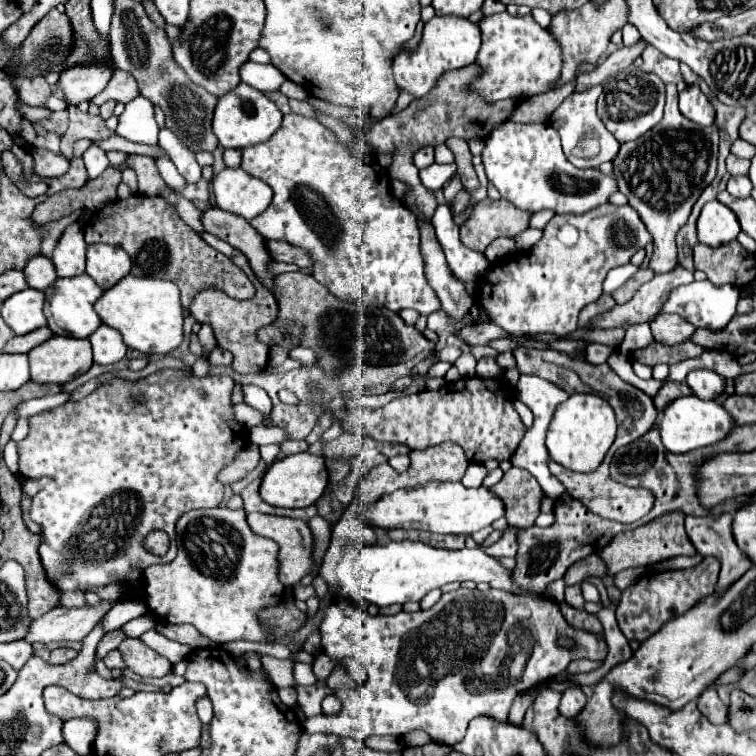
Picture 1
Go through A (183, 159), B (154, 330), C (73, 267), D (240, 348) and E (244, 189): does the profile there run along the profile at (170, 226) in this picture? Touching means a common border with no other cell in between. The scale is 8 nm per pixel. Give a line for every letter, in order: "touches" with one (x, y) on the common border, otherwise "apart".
A: apart
B: touches (165, 280)
C: touches (83, 235)
D: touches (221, 289)
E: apart

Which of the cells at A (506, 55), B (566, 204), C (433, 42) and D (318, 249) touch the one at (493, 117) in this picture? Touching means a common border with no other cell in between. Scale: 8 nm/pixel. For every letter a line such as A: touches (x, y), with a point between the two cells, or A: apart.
A: touches (496, 100)
B: touches (496, 128)
C: touches (440, 78)
D: touches (410, 209)

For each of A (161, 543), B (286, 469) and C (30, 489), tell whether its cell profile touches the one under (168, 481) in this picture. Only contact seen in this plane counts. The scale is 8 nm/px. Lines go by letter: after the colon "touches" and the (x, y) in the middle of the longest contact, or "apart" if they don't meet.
A: touches (154, 553)
B: apart
C: touches (38, 478)

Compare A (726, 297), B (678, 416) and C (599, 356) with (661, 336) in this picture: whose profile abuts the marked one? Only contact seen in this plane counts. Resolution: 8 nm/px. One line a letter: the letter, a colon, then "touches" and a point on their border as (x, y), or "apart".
A: touches (680, 317)
B: apart
C: apart

